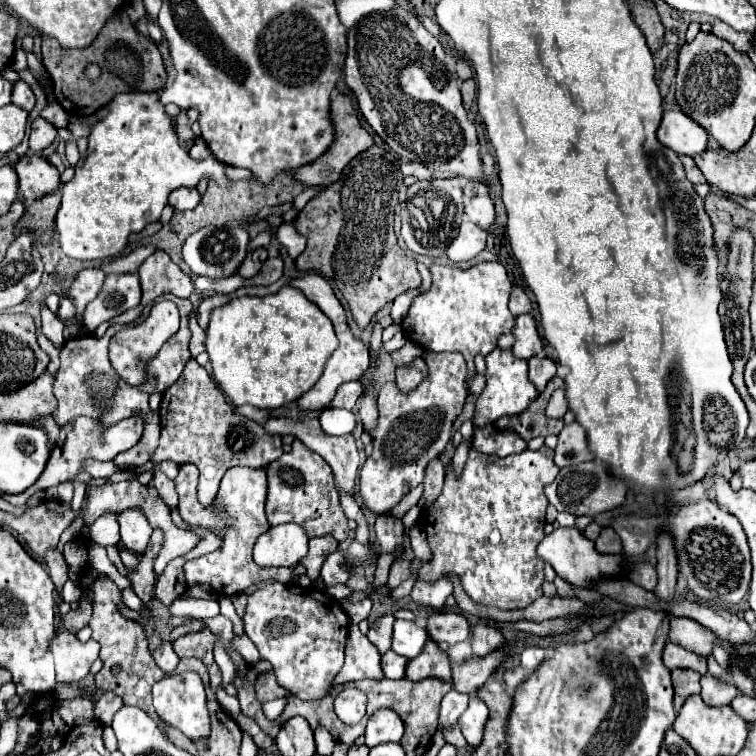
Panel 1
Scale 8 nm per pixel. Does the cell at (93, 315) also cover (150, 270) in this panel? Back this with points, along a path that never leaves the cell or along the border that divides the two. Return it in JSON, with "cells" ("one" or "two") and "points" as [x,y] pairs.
{"cells":"two","points":[[109,321],[112,318],[121,316],[128,310],[131,310],[132,308],[138,307],[140,305],[142,299],[142,289],[138,273]]}

